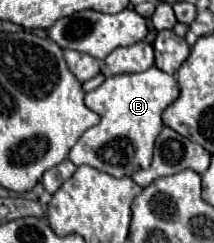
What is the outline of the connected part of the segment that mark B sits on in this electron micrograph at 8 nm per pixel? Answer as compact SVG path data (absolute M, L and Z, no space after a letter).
M152 66L140 74L110 76L96 90L88 92L84 104L100 116L100 124L88 128L70 150L76 166L88 164L114 178L132 176L136 170L148 168L152 162L154 140L162 130L162 112L180 96L174 76Z

